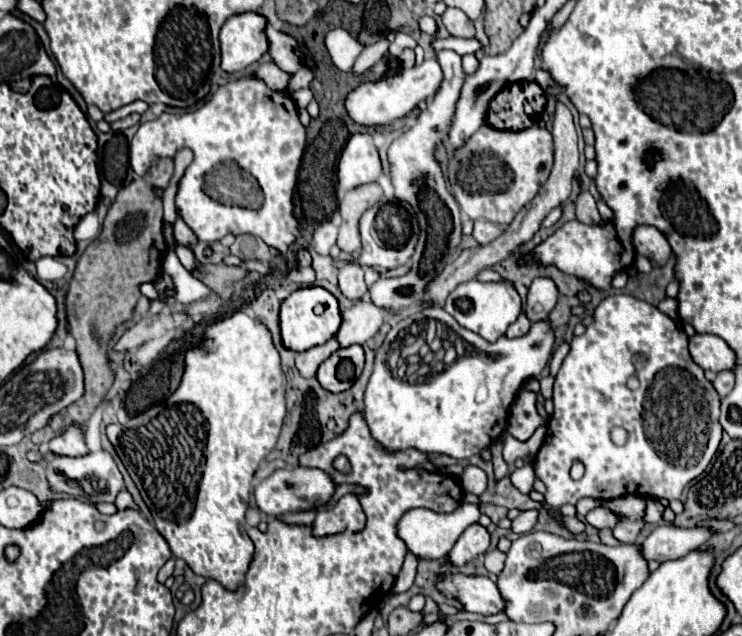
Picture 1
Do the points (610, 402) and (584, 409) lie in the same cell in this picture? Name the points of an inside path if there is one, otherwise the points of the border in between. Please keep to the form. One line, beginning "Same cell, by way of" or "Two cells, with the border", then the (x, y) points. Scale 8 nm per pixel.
Same cell, by way of (600, 411)

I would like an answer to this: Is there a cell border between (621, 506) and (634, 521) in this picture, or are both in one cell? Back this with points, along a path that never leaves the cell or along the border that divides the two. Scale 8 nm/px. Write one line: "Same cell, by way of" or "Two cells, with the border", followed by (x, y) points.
Same cell, by way of (631, 512)

